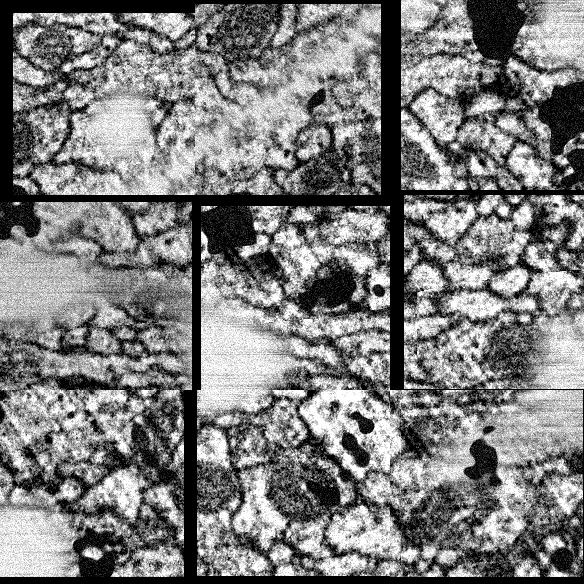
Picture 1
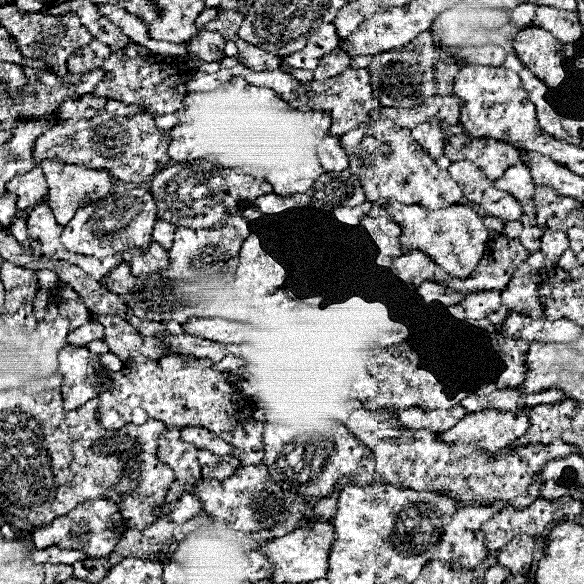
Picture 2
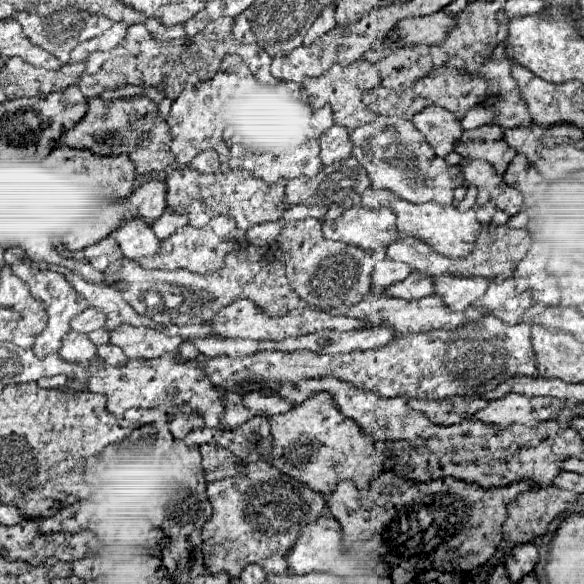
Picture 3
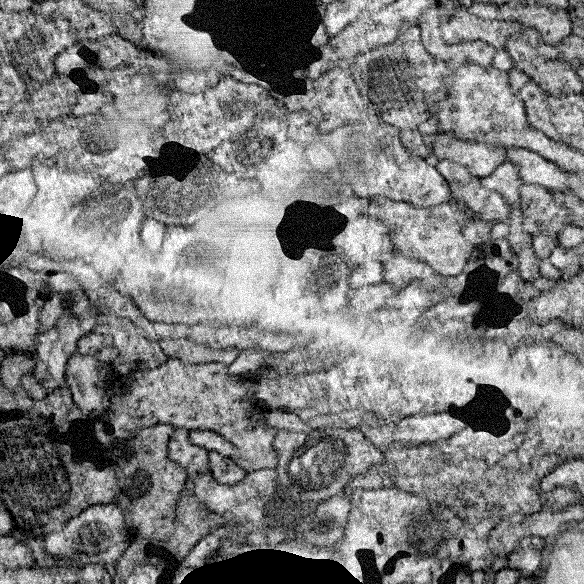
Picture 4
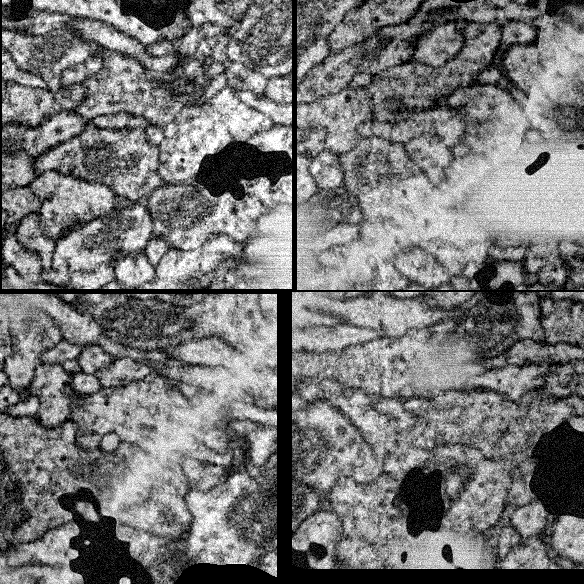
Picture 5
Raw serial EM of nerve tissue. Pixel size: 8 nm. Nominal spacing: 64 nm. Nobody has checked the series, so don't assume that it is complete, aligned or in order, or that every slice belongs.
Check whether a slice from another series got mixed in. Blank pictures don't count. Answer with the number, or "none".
none

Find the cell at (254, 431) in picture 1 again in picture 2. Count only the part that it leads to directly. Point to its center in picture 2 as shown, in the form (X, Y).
(220, 468)

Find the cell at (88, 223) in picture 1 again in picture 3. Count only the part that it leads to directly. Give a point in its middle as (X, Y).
(137, 241)

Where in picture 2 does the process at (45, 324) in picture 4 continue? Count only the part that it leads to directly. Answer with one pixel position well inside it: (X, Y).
(41, 301)

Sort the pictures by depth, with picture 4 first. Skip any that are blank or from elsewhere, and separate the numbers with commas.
4, 2, 5, 3, 1

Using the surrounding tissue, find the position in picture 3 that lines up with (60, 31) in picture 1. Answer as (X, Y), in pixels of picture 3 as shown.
(73, 12)

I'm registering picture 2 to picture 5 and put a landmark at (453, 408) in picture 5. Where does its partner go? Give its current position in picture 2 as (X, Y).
(442, 447)

